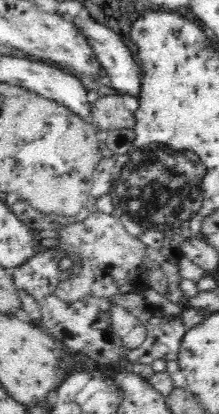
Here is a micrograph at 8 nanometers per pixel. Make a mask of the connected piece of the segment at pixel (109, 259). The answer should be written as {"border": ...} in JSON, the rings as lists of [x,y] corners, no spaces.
{"border":[[[90,212],[82,222],[62,225],[54,248],[61,249],[62,256],[73,259],[75,264],[74,275],[61,277],[54,287],[54,295],[62,302],[75,303],[86,297],[123,297],[128,292],[148,288],[143,259],[150,249],[129,234],[113,214]]]}

